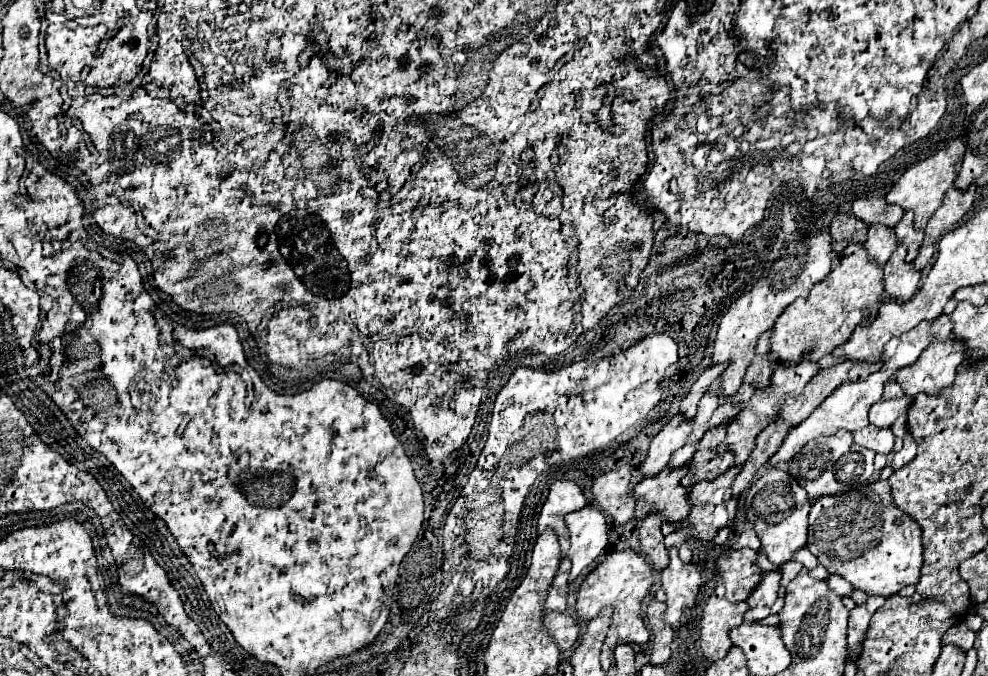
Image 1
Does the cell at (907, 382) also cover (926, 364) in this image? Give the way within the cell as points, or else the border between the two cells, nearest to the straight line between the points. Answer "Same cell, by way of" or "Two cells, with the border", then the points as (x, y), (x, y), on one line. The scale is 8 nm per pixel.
Same cell, by way of (919, 377)

